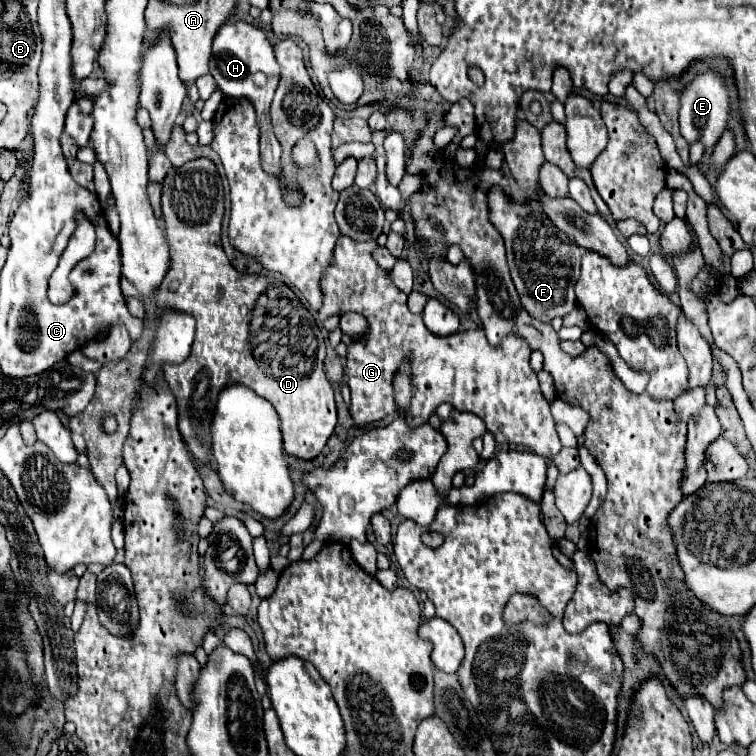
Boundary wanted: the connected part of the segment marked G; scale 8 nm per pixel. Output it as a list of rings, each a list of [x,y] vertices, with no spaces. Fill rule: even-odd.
[[[339,236],[337,246],[333,248],[333,264],[329,264],[329,272],[321,278],[321,292],[323,292],[323,304],[319,308],[319,318],[325,320],[331,314],[345,314],[345,312],[359,312],[367,318],[367,332],[357,338],[349,346],[349,356],[345,362],[345,374],[341,380],[341,394],[343,400],[351,412],[355,426],[365,426],[371,422],[377,422],[391,412],[397,412],[397,402],[393,394],[393,376],[397,374],[401,362],[409,358],[411,362],[411,378],[413,378],[413,412],[417,410],[417,424],[427,424],[431,412],[441,404],[447,402],[459,412],[473,412],[485,422],[487,432],[493,434],[497,444],[513,442],[523,444],[531,448],[535,454],[541,454],[545,458],[553,458],[561,450],[561,442],[555,430],[553,416],[549,412],[549,404],[543,398],[539,390],[537,372],[529,366],[529,354],[531,348],[527,340],[507,336],[501,340],[499,348],[493,348],[485,332],[481,328],[475,330],[459,330],[455,332],[455,338],[443,338],[431,334],[421,316],[415,316],[407,308],[407,294],[403,294],[387,276],[387,270],[377,266],[373,260],[373,250],[377,248],[375,240],[369,242],[355,242],[349,236]]]

